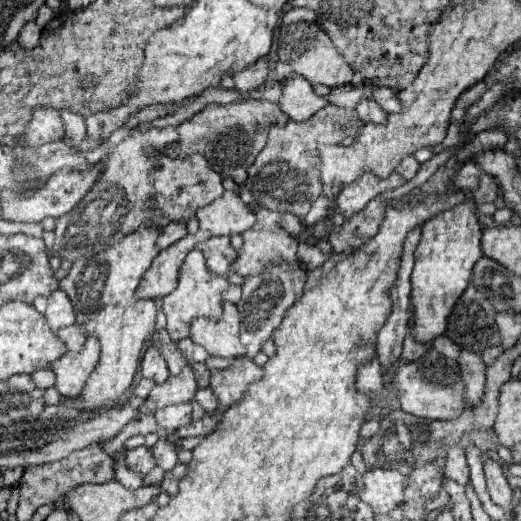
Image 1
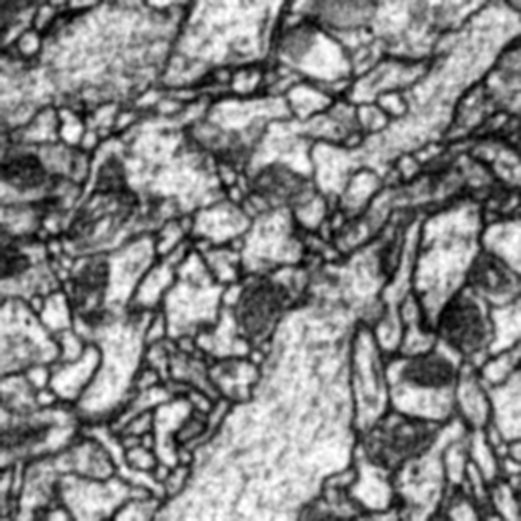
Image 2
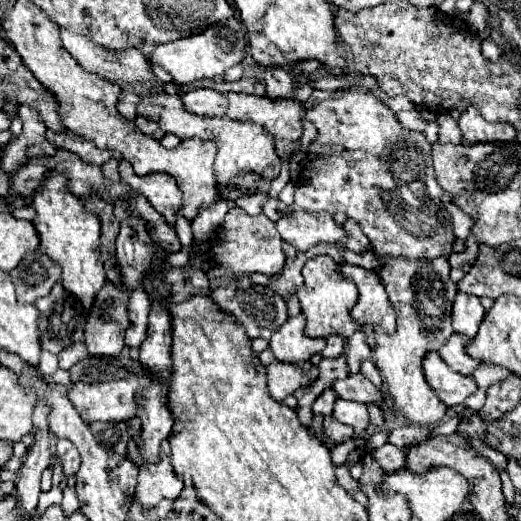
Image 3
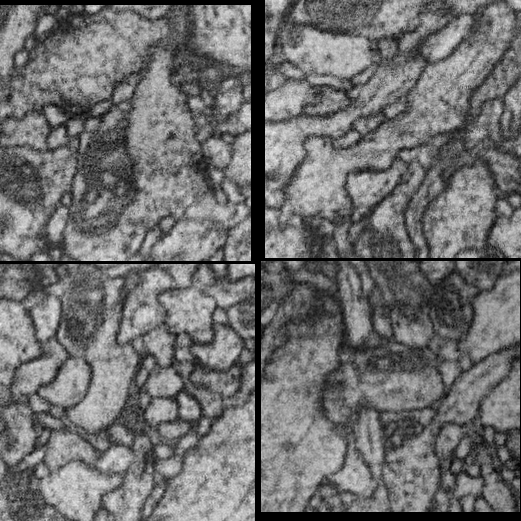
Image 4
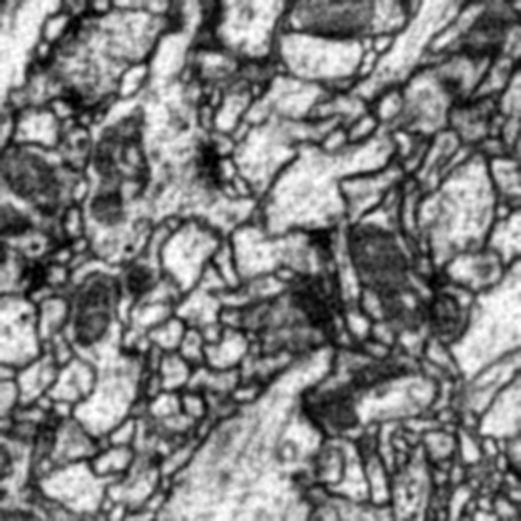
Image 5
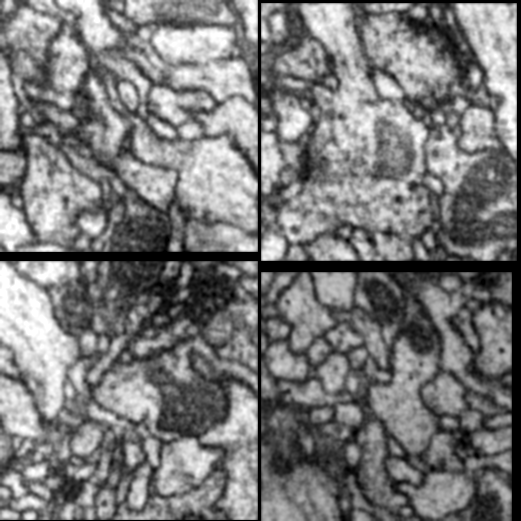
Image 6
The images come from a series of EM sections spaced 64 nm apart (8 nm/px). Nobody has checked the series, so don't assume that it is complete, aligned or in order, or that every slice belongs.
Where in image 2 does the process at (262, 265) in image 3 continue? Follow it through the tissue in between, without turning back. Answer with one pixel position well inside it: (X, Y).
(272, 242)

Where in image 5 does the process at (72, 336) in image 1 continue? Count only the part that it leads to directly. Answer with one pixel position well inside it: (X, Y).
(34, 380)

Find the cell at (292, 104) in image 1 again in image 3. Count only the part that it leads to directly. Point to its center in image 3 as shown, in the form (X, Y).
(208, 103)

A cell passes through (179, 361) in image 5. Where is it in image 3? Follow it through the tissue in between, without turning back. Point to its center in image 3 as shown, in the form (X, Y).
(356, 388)

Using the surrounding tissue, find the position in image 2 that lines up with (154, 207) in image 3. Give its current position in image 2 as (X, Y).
(366, 207)

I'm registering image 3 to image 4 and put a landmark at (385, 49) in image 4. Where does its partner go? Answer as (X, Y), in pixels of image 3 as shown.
(139, 52)

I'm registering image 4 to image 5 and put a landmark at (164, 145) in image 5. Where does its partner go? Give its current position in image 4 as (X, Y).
(154, 150)

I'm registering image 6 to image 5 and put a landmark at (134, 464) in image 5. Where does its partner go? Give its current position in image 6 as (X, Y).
(377, 475)

